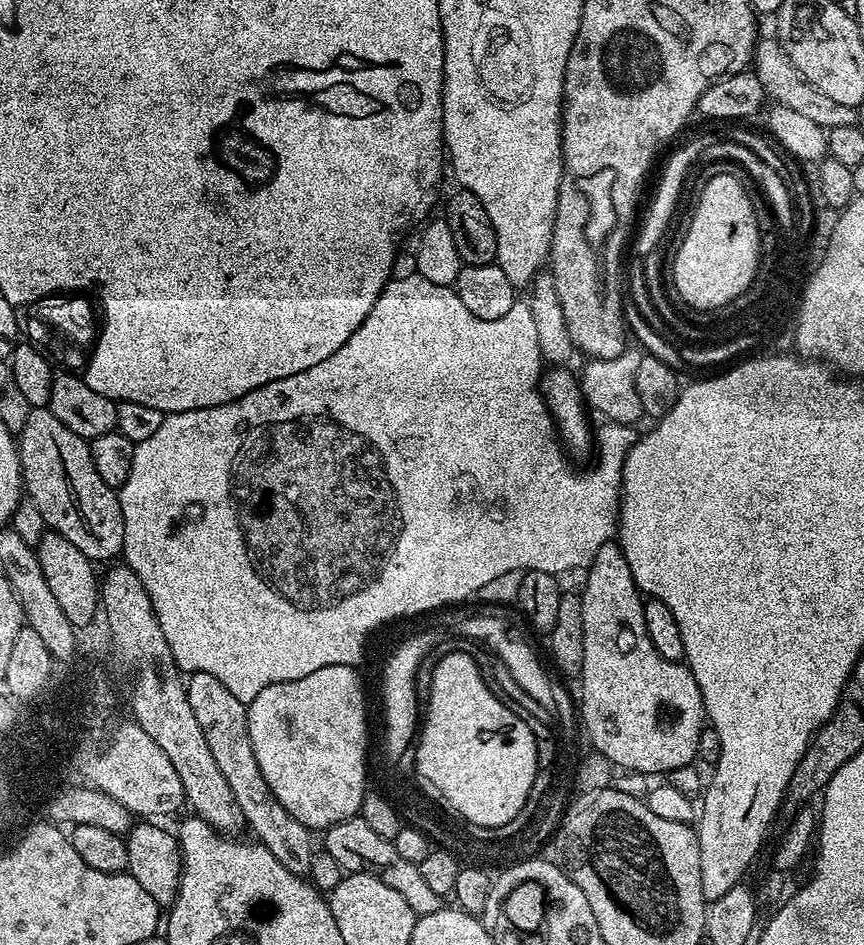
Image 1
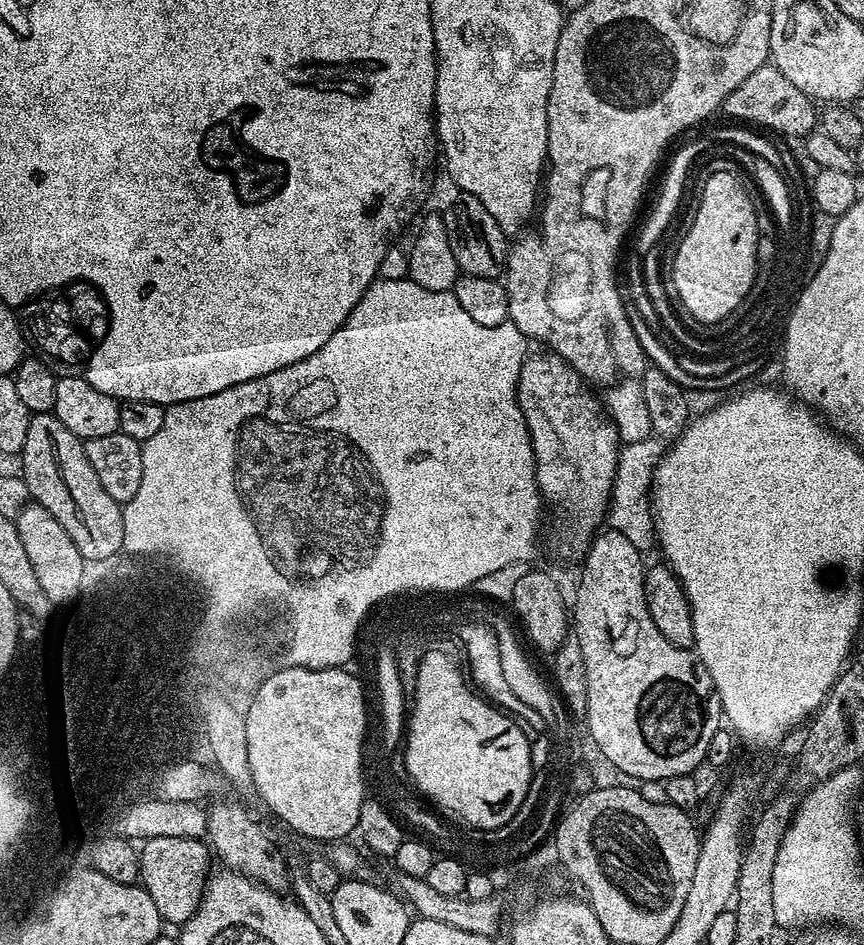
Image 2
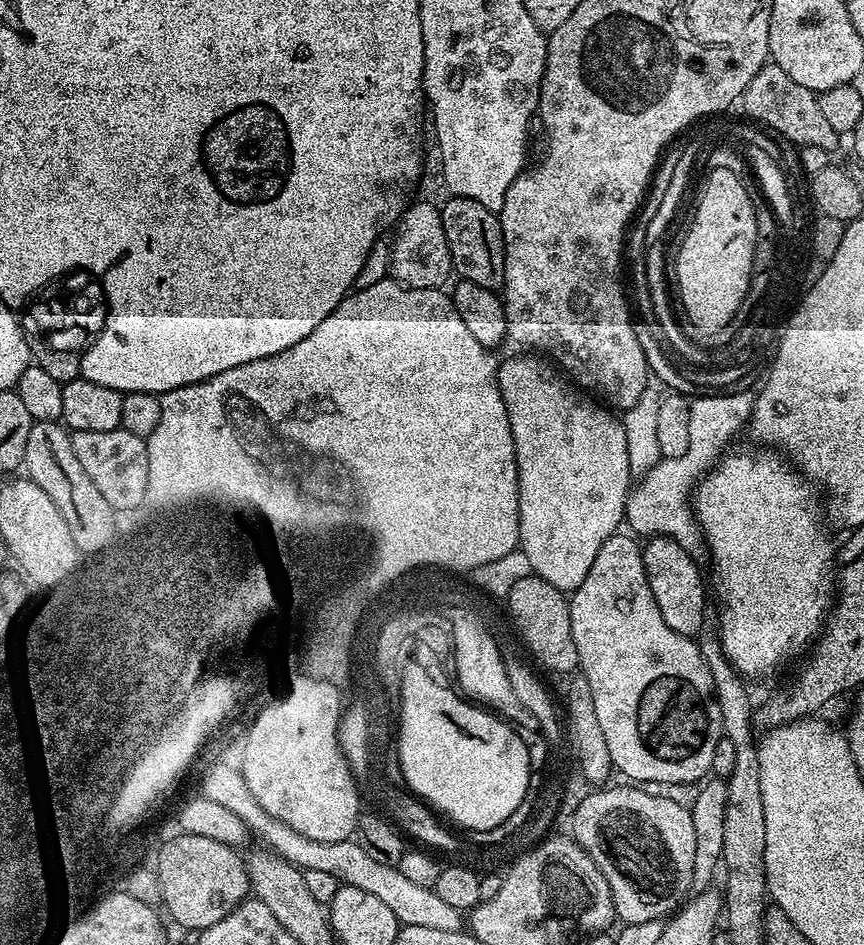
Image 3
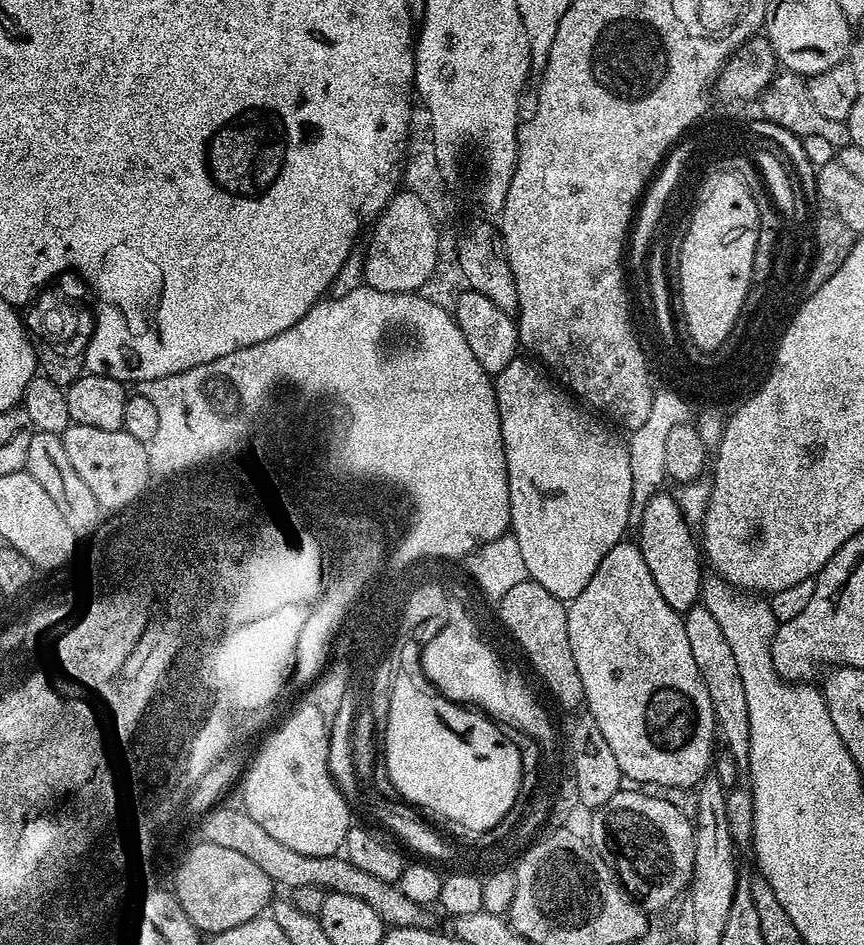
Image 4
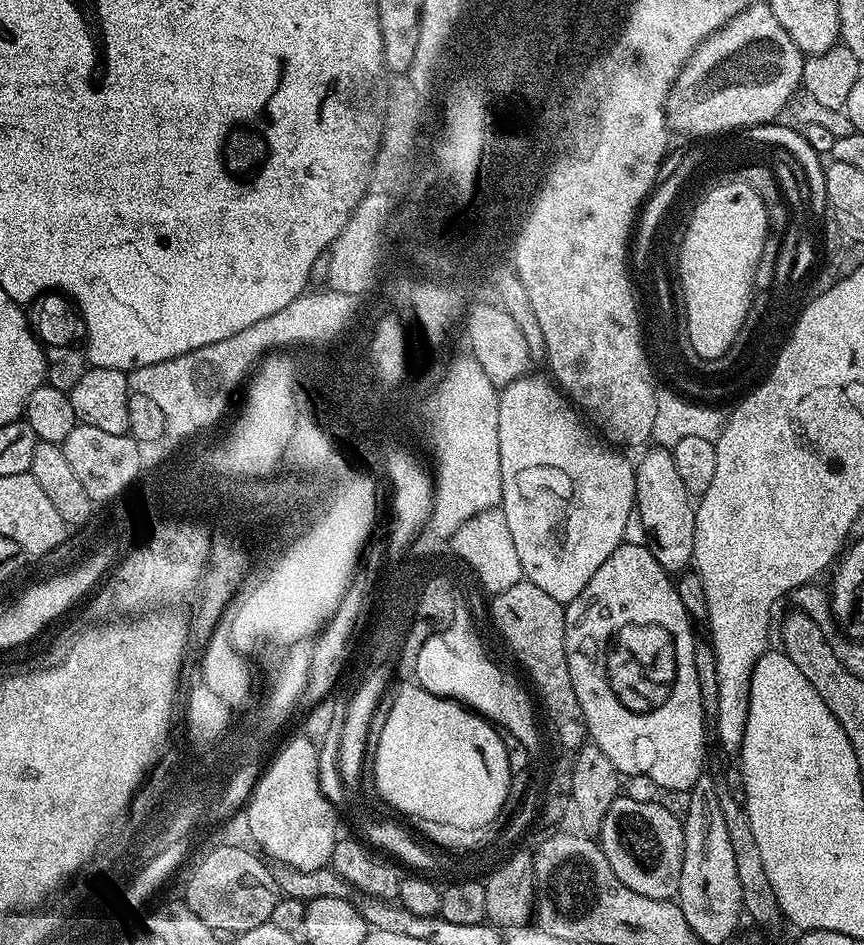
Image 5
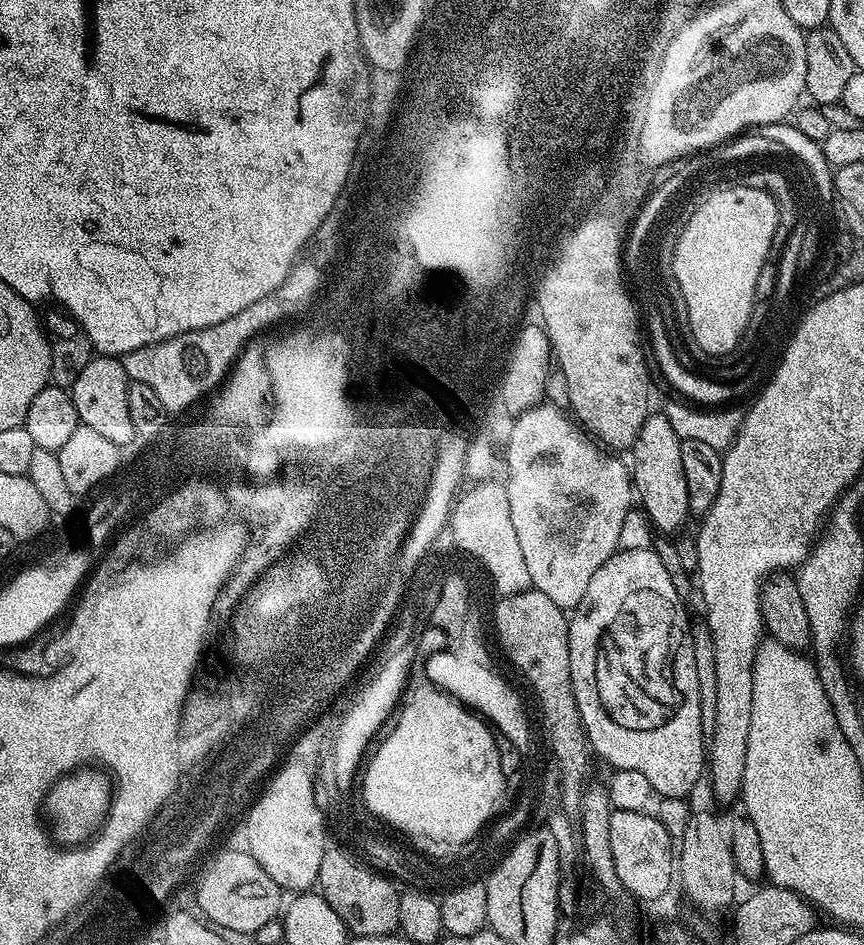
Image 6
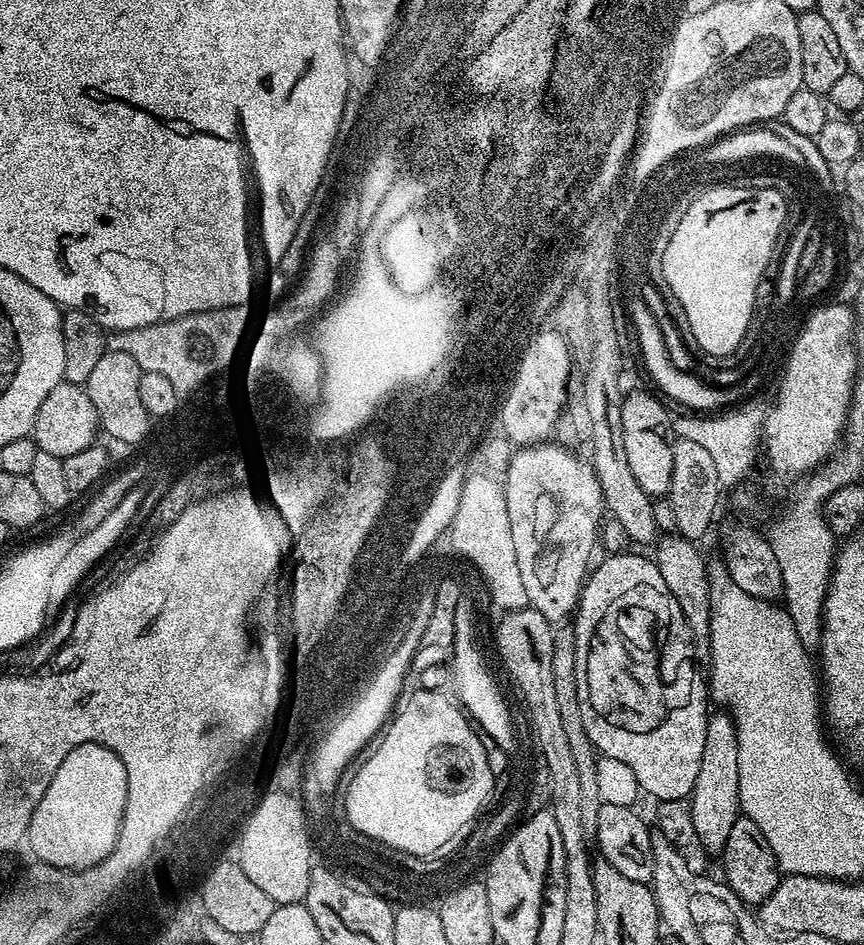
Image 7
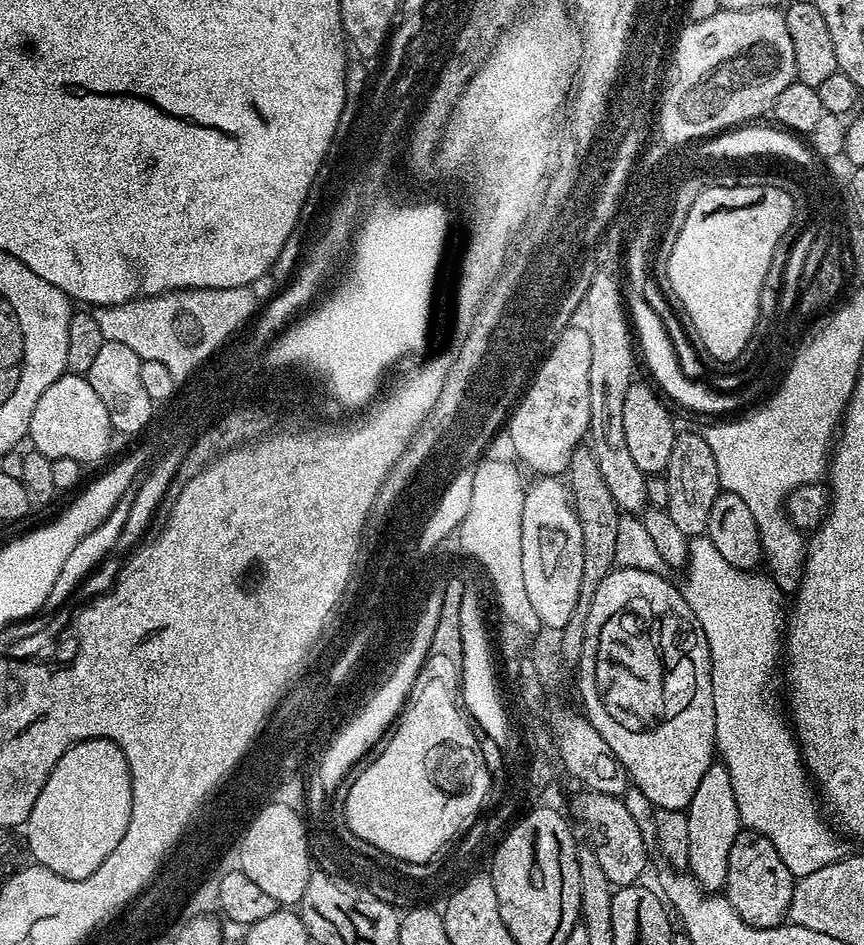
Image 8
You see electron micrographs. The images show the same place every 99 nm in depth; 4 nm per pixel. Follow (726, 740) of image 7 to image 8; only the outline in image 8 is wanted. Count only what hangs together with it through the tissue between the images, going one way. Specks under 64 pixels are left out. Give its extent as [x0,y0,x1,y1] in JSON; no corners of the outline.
[685,762,742,891]

